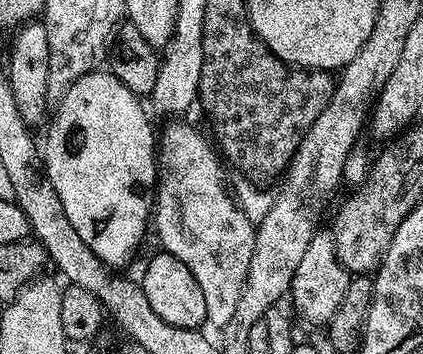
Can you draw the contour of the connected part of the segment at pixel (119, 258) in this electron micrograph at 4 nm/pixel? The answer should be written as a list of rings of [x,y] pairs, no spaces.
[[[96,70],[77,78],[77,82],[70,84],[58,100],[59,105],[56,108],[54,105],[53,115],[46,125],[46,128],[48,127],[47,145],[44,143],[41,148],[43,165],[47,167],[49,182],[53,182],[53,190],[57,190],[57,198],[61,198],[61,206],[65,206],[65,215],[69,218],[69,223],[77,229],[77,234],[81,234],[85,246],[89,246],[89,250],[93,250],[93,254],[97,254],[97,258],[101,258],[101,262],[108,268],[123,270],[123,267],[134,258],[143,235],[149,232],[149,221],[153,216],[153,201],[157,191],[157,136],[156,133],[151,133],[151,124],[147,121],[148,109],[144,101],[133,95],[129,86],[122,84],[109,70]]]

